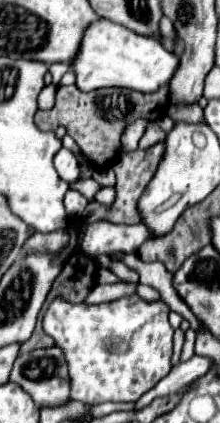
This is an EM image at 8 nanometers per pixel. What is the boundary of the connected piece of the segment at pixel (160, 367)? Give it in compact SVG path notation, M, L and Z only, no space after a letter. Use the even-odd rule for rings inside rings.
M138 293L110 303L84 305L54 299L44 315L44 331L62 349L68 363L70 399L82 403L138 401L172 369L172 335L168 323L170 307L158 301L144 301Z

